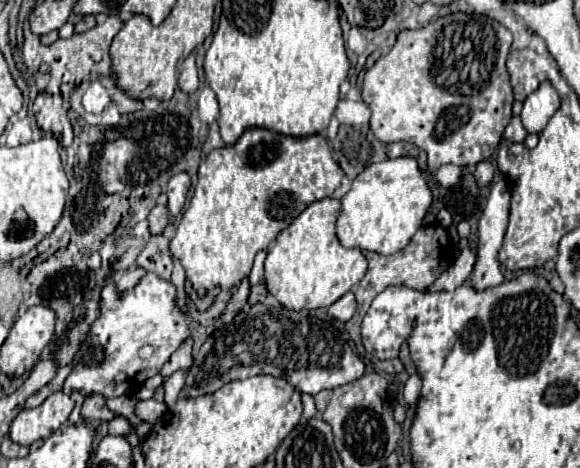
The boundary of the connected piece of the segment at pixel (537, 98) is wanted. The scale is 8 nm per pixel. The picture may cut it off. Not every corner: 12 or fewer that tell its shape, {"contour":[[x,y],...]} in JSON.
{"contour":[[549,81],[525,99],[521,121],[541,133],[559,109],[559,93]]}

